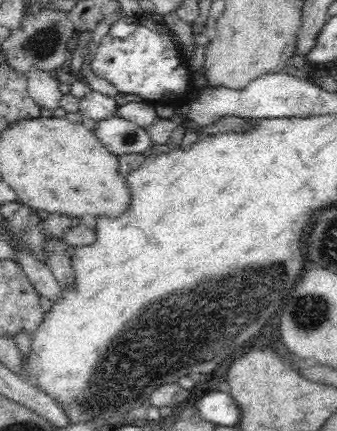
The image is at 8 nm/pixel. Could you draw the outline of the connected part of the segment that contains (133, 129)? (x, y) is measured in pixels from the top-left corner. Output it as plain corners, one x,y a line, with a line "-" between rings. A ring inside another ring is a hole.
117,115
98,121
97,129
93,133
105,148
116,156
129,153
142,154
151,146
151,136
146,128

